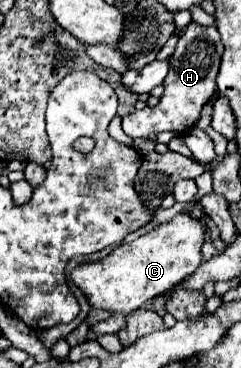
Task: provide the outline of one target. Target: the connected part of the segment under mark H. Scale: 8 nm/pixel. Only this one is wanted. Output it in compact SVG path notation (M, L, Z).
M191 21L181 35L171 61L169 61L169 73L163 81L163 97L155 107L145 107L141 111L133 111L123 117L123 131L129 137L149 137L151 133L161 133L161 131L173 131L177 135L185 135L199 119L199 113L203 105L211 99L215 93L215 77L219 71L223 55L223 45L221 37L215 27L203 27L195 21Z

